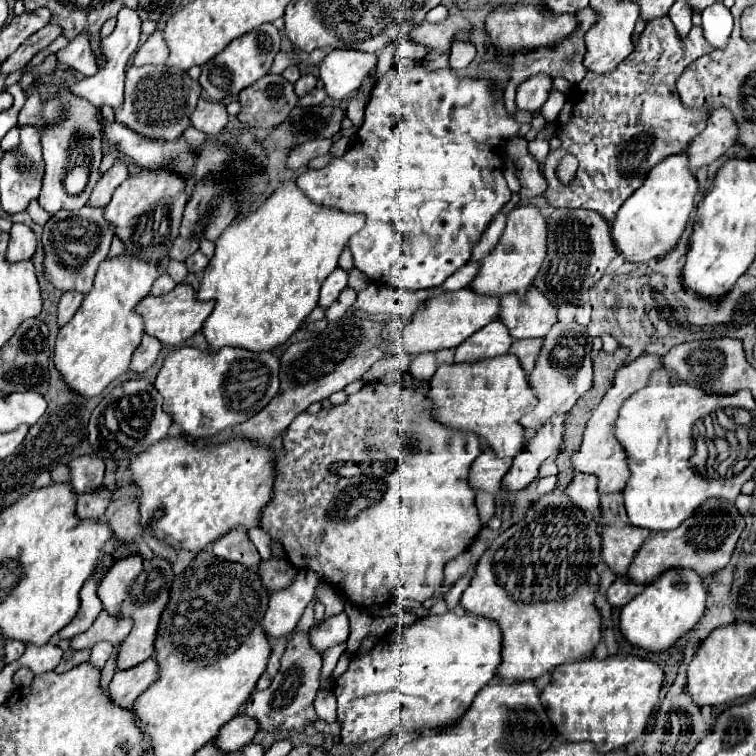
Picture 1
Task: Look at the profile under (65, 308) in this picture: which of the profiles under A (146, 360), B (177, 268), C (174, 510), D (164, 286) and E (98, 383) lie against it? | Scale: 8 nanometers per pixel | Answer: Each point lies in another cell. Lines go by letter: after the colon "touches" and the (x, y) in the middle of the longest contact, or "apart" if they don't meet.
A: apart
B: apart
C: apart
D: apart
E: touches (75, 312)

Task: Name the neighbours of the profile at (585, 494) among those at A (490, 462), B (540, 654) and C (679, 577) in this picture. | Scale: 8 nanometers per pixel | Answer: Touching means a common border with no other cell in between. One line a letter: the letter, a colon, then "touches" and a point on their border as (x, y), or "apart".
A: apart
B: touches (578, 508)
C: apart

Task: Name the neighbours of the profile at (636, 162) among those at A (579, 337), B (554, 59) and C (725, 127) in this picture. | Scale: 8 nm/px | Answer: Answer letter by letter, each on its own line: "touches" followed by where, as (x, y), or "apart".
A: apart
B: touches (581, 80)
C: touches (697, 133)

